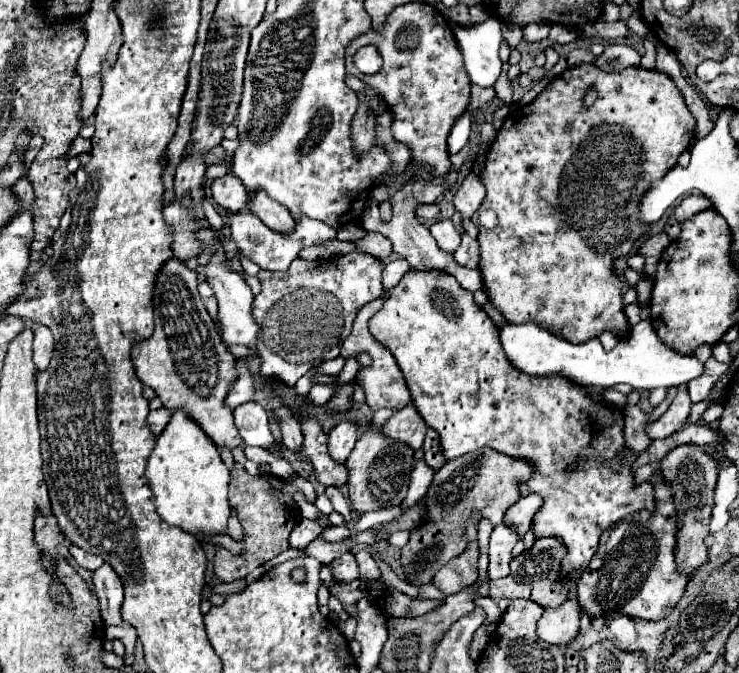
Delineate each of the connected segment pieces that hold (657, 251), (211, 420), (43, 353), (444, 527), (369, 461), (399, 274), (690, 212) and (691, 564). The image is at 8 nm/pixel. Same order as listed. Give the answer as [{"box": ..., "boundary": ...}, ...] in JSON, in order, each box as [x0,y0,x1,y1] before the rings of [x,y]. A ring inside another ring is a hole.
[{"box":[639,232,669,256],"boundary":[[[661,232],[661,234],[655,234],[653,238],[649,238],[649,240],[645,240],[643,244],[641,244],[641,248],[639,248],[639,254],[641,256],[661,256],[663,254],[663,250],[669,246],[669,236],[665,234],[665,232]]]},{"box":[133,258,241,448],"boundary":[[[171,258],[161,270],[161,276],[155,284],[155,332],[149,340],[133,346],[133,364],[137,368],[137,376],[145,386],[151,386],[165,408],[171,412],[183,410],[193,422],[201,426],[201,430],[213,440],[217,448],[237,448],[241,444],[241,436],[237,426],[233,424],[233,412],[225,406],[225,398],[229,388],[237,380],[237,358],[227,350],[221,340],[213,318],[205,310],[205,304],[197,292],[197,272],[189,270],[177,258]]]},{"box":[27,322,53,368],"boundary":[[[27,322],[33,330],[33,362],[37,368],[47,368],[49,366],[49,356],[53,356],[53,334],[49,328],[45,328],[43,324],[39,322]]]},{"box":[401,448,533,586],"boundary":[[[479,448],[439,468],[425,496],[425,516],[421,524],[411,530],[407,546],[401,548],[405,580],[413,586],[431,584],[441,566],[467,550],[465,524],[473,518],[473,514],[479,512],[479,516],[487,518],[493,526],[501,524],[507,508],[519,500],[517,480],[527,480],[531,472],[533,470],[525,460],[513,460],[505,454],[497,454],[491,448]]]},{"box":[345,426,413,514],"boundary":[[[365,426],[345,466],[349,470],[349,500],[355,512],[363,514],[371,510],[391,508],[399,506],[407,496],[409,474],[413,470],[413,450],[405,448],[405,444],[389,444],[389,440],[381,436],[379,428]]]},{"box":[383,260,409,290],"boundary":[[[393,260],[389,264],[385,264],[383,268],[383,286],[385,290],[391,290],[395,284],[399,284],[399,280],[403,278],[403,274],[409,270],[409,264],[405,264],[405,260]]]},{"box":[673,194,711,222],"boundary":[[[691,194],[691,196],[685,196],[679,206],[673,210],[673,216],[679,220],[679,222],[685,222],[689,220],[691,216],[695,216],[697,212],[701,212],[701,208],[707,208],[711,206],[709,200],[705,200],[705,196],[701,194]]]},{"box":[659,444,717,578],"boundary":[[[685,444],[669,452],[669,456],[665,456],[665,460],[659,464],[659,470],[663,474],[663,480],[671,488],[677,508],[677,548],[675,548],[677,570],[691,578],[709,560],[705,538],[709,536],[713,490],[717,482],[717,464],[703,448]]]}]

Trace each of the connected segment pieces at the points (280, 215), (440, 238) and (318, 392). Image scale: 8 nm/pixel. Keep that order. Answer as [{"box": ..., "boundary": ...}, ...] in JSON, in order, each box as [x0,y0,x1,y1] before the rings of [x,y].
[{"box":[247,192,295,234],"boundary":[[[259,192],[257,196],[253,196],[253,200],[247,202],[247,210],[253,212],[263,224],[273,228],[275,232],[291,234],[295,230],[295,220],[289,214],[289,210],[285,206],[277,204],[275,200],[269,200],[269,196],[265,196],[265,192]]]},{"box":[431,220,461,252],"boundary":[[[441,220],[441,222],[435,222],[431,226],[431,234],[433,238],[437,240],[439,248],[445,250],[445,252],[455,252],[461,244],[461,236],[457,234],[455,226],[451,220]]]},{"box":[307,384,335,406],"boundary":[[[315,384],[315,386],[311,388],[309,396],[307,396],[307,402],[313,404],[313,406],[327,404],[329,398],[333,396],[333,392],[335,392],[335,386],[333,386],[333,384],[329,384],[329,386],[319,386],[319,384]]]}]

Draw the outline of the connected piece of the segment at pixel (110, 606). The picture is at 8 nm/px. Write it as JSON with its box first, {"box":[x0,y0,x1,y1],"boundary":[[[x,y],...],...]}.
{"box":[93,562,123,626],"boundary":[[[107,562],[95,570],[93,586],[95,594],[99,596],[101,618],[104,619],[105,626],[121,626],[123,618],[119,610],[123,604],[123,586],[117,572],[113,572],[113,568]]]}

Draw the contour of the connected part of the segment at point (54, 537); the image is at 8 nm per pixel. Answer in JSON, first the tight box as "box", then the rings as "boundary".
{"box":[35,516,71,570],"boundary":[[[37,516],[35,540],[37,540],[37,546],[41,546],[43,550],[43,564],[49,570],[53,570],[53,562],[51,562],[53,556],[69,556],[67,550],[71,546],[71,540],[59,530],[55,516],[49,516],[49,518]]]}

